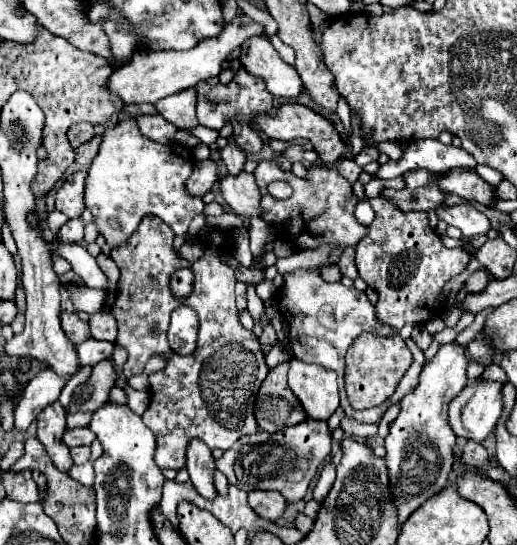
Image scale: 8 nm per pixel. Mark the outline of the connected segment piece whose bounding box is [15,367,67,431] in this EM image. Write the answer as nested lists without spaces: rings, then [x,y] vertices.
[[[49,367],[41,369],[23,387],[23,395],[15,409],[15,427],[25,431],[31,425],[31,421],[39,415],[41,409],[45,409],[47,405],[57,401],[59,393],[65,385],[67,385],[67,381],[61,381],[61,377],[57,377],[57,373],[53,373],[53,369],[49,369]]]

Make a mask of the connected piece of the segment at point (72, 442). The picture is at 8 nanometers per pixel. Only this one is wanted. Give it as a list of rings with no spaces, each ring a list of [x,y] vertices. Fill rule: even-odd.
[[[89,427],[83,429],[67,429],[61,437],[61,441],[67,447],[79,447],[79,445],[89,445],[95,439],[95,435],[89,431]]]

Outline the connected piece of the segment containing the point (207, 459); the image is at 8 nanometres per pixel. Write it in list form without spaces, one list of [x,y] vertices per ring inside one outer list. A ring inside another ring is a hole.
[[[189,441],[187,445],[187,471],[191,475],[191,481],[195,489],[207,497],[215,497],[215,487],[213,487],[213,471],[215,471],[215,461],[211,457],[211,449],[203,441]]]

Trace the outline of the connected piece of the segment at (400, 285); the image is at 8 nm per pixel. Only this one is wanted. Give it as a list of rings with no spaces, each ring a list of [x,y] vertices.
[[[381,195],[371,197],[369,203],[375,211],[375,221],[369,227],[369,235],[355,247],[355,263],[359,277],[379,295],[379,321],[401,329],[405,323],[425,325],[433,317],[441,317],[445,313],[445,301],[441,299],[443,287],[467,269],[471,255],[463,249],[447,249],[429,227],[425,211],[401,213],[401,209]]]

